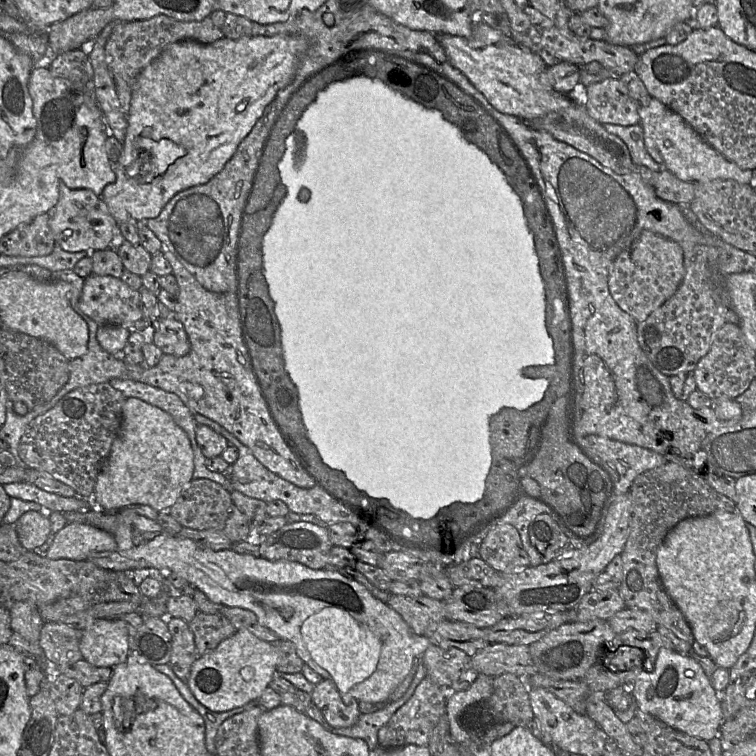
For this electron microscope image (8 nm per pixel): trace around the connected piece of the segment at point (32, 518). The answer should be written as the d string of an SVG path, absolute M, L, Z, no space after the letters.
M27 511L17 520L15 527L22 546L33 551L45 543L52 533L49 517L40 511Z

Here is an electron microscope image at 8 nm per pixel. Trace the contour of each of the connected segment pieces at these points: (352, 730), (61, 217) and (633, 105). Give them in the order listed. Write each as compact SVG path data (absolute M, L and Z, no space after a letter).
M422 657L418 663L416 675L406 693L395 702L387 702L383 709L369 714L361 714L358 721L350 727L326 729L340 736L346 736L364 740L368 748L374 751L378 746L378 731L385 725L394 713L402 707L414 694L416 688L426 676L426 669L422 663Z
M60 183L58 202L48 214L55 244L67 252L105 250L116 234L118 239L122 236L101 197L87 188L71 189Z
M605 78L587 87L588 114L600 124L632 126L640 123L640 104L629 94L627 83Z

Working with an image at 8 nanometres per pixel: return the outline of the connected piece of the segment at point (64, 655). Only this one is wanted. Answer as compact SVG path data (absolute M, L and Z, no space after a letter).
M44 622L40 646L53 667L73 664L83 659L80 651L82 631L62 622Z

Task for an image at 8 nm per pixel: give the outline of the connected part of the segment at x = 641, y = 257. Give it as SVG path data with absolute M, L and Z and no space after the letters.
M643 231L630 248L621 252L614 260L608 279L609 292L616 304L638 323L644 321L677 292L684 276L684 252L681 246L653 232Z

